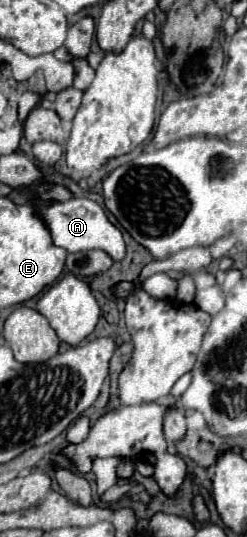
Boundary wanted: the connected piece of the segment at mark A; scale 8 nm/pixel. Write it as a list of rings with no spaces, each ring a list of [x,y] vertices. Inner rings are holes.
[[[71,198],[67,202],[55,202],[49,206],[37,208],[37,216],[47,224],[53,244],[65,248],[67,252],[81,250],[105,250],[113,260],[121,260],[125,256],[125,242],[121,232],[107,220],[103,208],[89,198]]]

